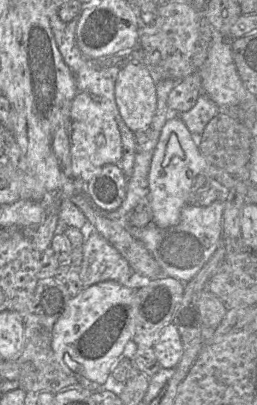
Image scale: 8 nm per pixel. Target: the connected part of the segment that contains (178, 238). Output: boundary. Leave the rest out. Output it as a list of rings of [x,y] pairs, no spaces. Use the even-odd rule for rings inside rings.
[[[219,199],[208,206],[186,204],[176,225],[161,228],[150,223],[143,228],[129,228],[128,231],[145,246],[164,276],[186,283],[199,273],[217,248],[222,246],[224,208],[224,202]]]

